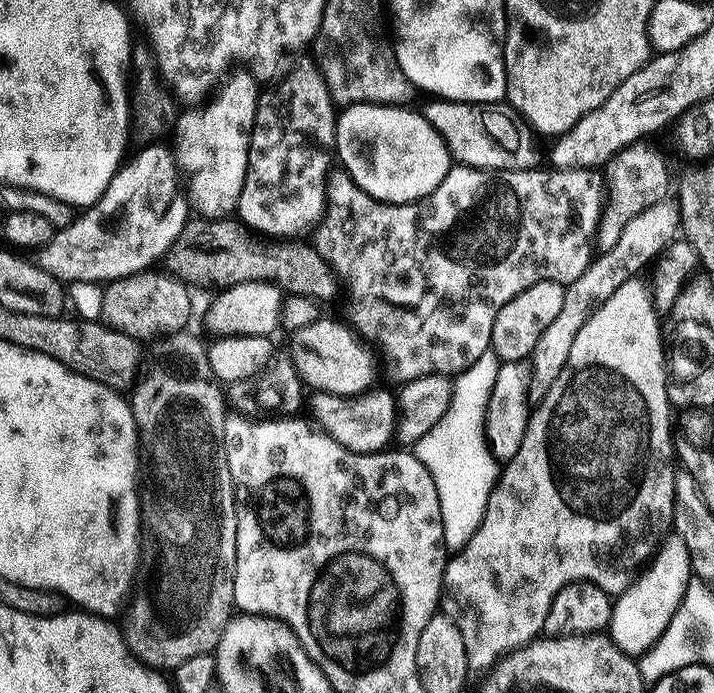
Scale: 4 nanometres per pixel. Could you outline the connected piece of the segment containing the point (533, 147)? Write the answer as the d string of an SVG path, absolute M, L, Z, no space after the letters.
M439 98L429 101L426 115L430 126L438 130L457 165L483 168L490 172L527 172L537 167L535 164L540 160L537 137L533 129L511 111L495 112L497 109L492 106L483 108Z

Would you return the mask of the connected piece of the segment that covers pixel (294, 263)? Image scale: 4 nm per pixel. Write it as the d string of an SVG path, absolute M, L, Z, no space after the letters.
M200 218L189 219L188 223L178 234L178 238L172 243L172 248L166 257L167 271L179 283L185 286L196 288L214 288L213 290L221 290L233 287L242 283L266 283L276 285L281 293L290 296L309 296L310 299L317 302L325 302L335 294L336 288L338 292L338 282L334 277L332 270L320 257L315 247L308 248L304 242L264 242L268 244L255 244L251 240L253 237L249 235L243 227L238 226L237 221L232 218L222 220L205 221Z

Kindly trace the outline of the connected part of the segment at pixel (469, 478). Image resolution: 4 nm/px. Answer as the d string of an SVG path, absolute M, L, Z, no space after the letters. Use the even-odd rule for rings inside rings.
M485 354L467 372L455 377L452 405L446 414L442 414L438 426L434 426L430 434L414 445L415 456L422 466L426 466L426 470L430 470L430 478L434 478L442 510L444 547L452 554L461 553L478 530L486 514L488 496L498 479L498 461L492 454L486 435L488 405L492 403L498 388L495 363L497 361L491 355Z

